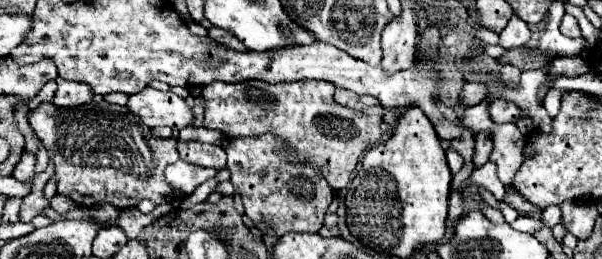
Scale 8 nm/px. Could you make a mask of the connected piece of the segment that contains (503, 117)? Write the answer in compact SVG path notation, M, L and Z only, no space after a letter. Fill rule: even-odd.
M497 99L495 103L491 103L489 115L495 123L517 123L521 109L515 103L509 103L505 99Z

